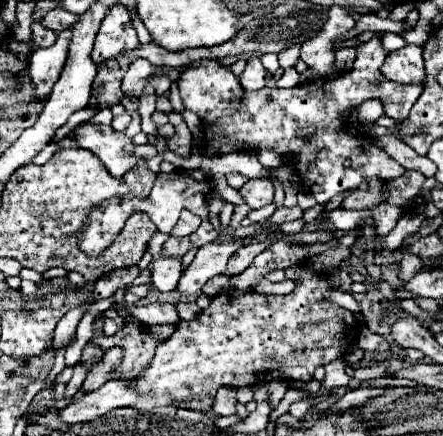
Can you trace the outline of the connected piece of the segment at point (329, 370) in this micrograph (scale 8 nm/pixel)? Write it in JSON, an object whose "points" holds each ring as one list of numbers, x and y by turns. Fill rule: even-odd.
{"points":[[343,358,336,359,325,366,325,377,321,381,320,386,321,394,325,394,335,387,347,386,349,384,352,378,346,374,345,366,346,362]]}

